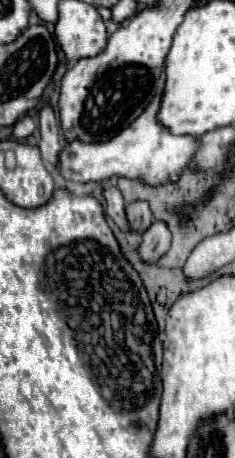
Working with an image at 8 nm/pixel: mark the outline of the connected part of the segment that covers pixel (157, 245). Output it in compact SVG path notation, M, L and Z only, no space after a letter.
M154 221L148 231L142 233L142 241L138 245L140 259L144 263L158 263L158 259L170 249L170 231L164 223Z

